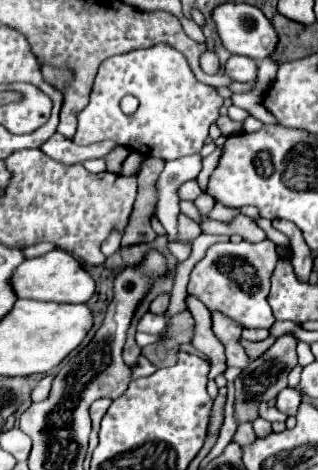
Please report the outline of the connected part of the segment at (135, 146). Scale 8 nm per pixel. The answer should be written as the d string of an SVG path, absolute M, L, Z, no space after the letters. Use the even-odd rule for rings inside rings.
M158 44L144 50L132 50L106 58L100 64L90 92L90 102L78 114L78 130L73 141L86 146L98 140L114 140L142 156L154 156L166 162L176 160L202 150L210 124L220 116L222 102L224 98L216 88L196 80L186 56L176 48ZM126 94L140 100L140 106L132 116L126 116L120 110L120 98Z

